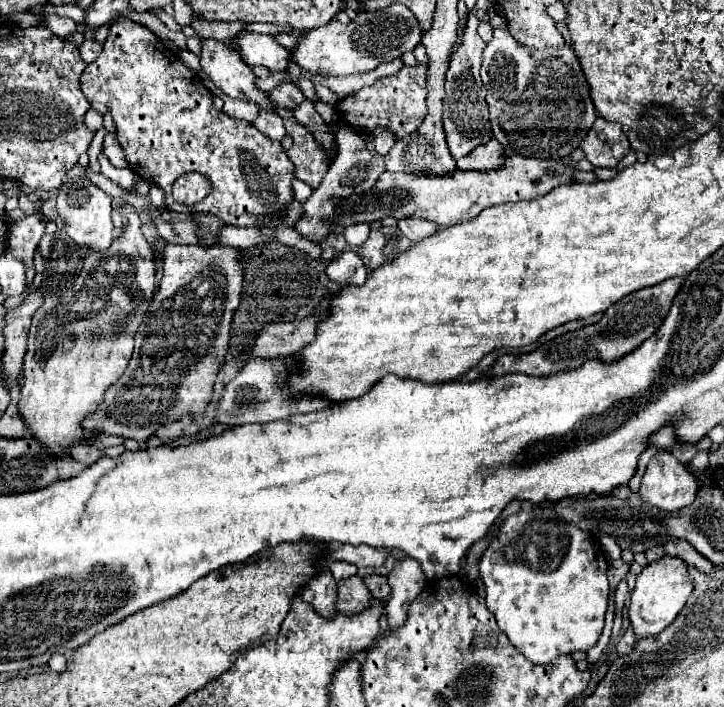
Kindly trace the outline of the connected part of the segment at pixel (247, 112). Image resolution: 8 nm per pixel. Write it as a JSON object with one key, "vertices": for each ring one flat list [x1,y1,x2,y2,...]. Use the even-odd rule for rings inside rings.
{"vertices":[[221,94,225,106,223,110,231,116,231,118,237,118,237,120,249,120,251,124,257,120,257,114,259,114,259,108,253,106,253,102,243,102,243,100,233,100,225,94]]}

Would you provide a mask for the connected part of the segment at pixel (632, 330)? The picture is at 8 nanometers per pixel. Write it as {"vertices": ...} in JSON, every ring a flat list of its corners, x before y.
{"vertices":[[671,278,653,288,643,288,635,294,629,294,621,302,615,302,613,306,609,306,609,310,603,314,603,318,591,326,557,336,551,342,545,342,543,346,539,346,537,350,533,350,529,354,499,356,489,370,489,376,503,376,503,374,517,374,517,372,529,374,529,376,549,376,549,374,557,374,557,372,575,370,593,358,601,360,601,362,617,362,617,358,623,358,625,354,633,352,647,338,651,338,651,334,661,326,675,294,679,292,679,286,681,286,681,280]]}

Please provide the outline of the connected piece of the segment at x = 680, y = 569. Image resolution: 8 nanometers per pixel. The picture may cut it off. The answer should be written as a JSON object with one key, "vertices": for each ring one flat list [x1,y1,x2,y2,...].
{"vertices":[[663,556,655,562,649,562,641,574,637,576,635,590,631,592,631,604,629,604,629,620,635,630,635,638,649,638,657,636,663,628,667,628,673,618,679,614,679,610,687,604,687,598,693,592,693,584,687,572,687,564,677,556]]}

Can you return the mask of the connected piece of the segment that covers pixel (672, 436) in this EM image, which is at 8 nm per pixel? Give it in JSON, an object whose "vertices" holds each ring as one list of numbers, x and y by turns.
{"vertices":[[665,424,661,426,661,430,657,430,651,438,649,438,649,446,657,446,657,448,675,448,681,442,677,442,677,434,673,430,673,424]]}

